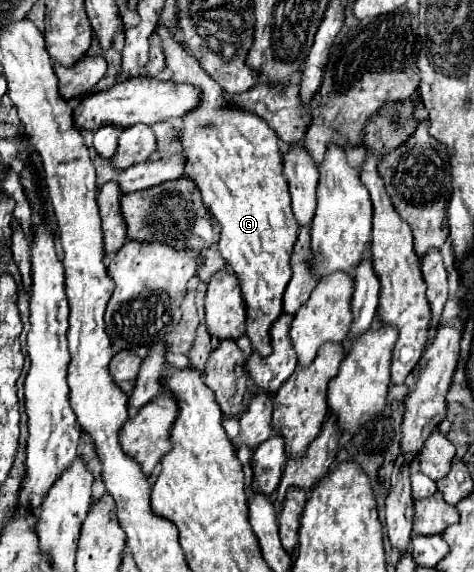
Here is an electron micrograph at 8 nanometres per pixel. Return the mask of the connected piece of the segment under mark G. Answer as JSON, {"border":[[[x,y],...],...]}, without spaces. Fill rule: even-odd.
{"border":[[[158,27],[156,31],[158,31],[162,45],[164,45],[166,67],[172,69],[172,73],[174,73],[172,81],[174,83],[178,83],[178,81],[190,83],[190,85],[200,87],[200,91],[202,91],[200,107],[190,111],[190,115],[182,117],[184,131],[180,135],[180,145],[182,145],[182,153],[188,159],[188,163],[186,163],[188,177],[198,185],[204,205],[208,207],[210,215],[222,227],[218,247],[220,247],[222,257],[228,261],[228,265],[238,275],[240,285],[242,285],[242,295],[244,295],[244,301],[248,307],[246,335],[252,341],[252,349],[260,357],[268,357],[272,353],[270,327],[282,313],[282,295],[284,295],[284,289],[292,277],[290,253],[292,253],[292,247],[296,243],[298,229],[300,229],[300,225],[292,213],[292,207],[290,207],[290,193],[286,187],[286,179],[282,177],[282,153],[278,149],[278,137],[268,127],[268,123],[262,121],[260,117],[256,117],[248,111],[236,109],[236,107],[228,105],[226,101],[222,101],[222,97],[226,95],[222,91],[222,87],[218,87],[218,83],[214,83],[214,79],[210,79],[202,71],[200,63],[196,63],[196,59],[172,37],[172,33],[168,33],[166,27]]]}

